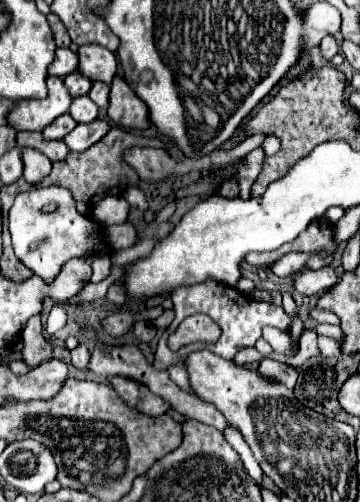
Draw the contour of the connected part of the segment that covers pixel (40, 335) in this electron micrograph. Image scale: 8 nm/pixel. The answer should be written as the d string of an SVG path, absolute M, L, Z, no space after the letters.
M40 315L28 319L28 325L22 333L22 343L24 343L22 359L30 369L52 359L54 347L50 345L50 341L44 339L44 327L40 323Z

